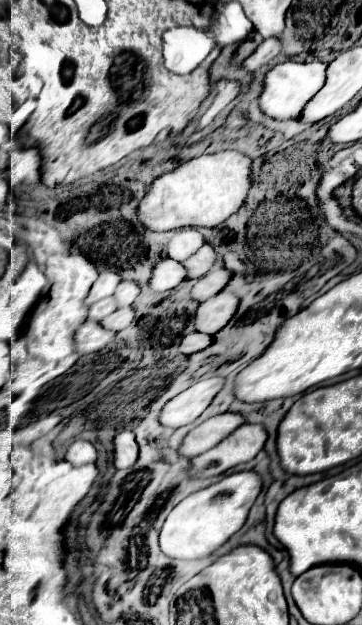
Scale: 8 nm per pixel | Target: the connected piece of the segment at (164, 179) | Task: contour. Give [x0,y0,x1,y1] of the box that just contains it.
[137,151,251,229]

